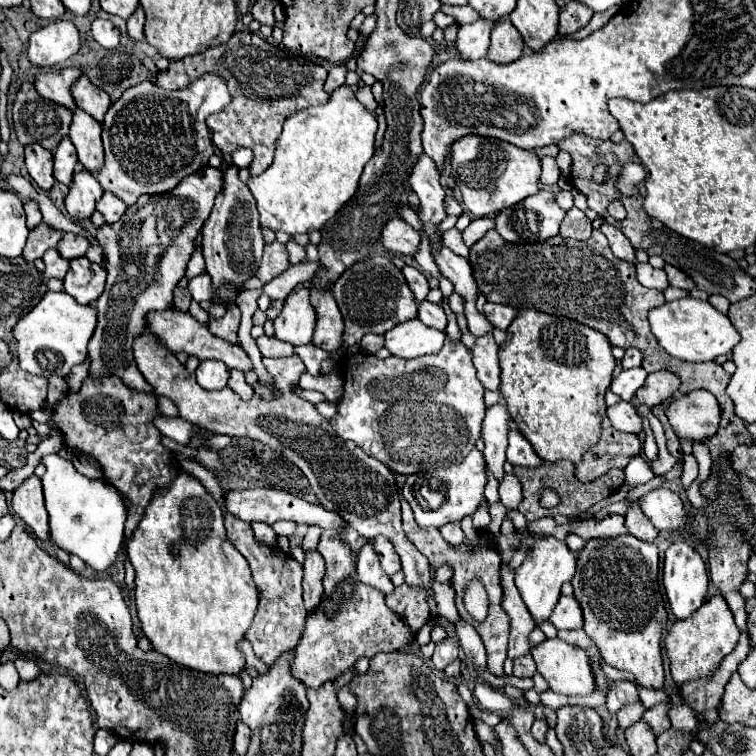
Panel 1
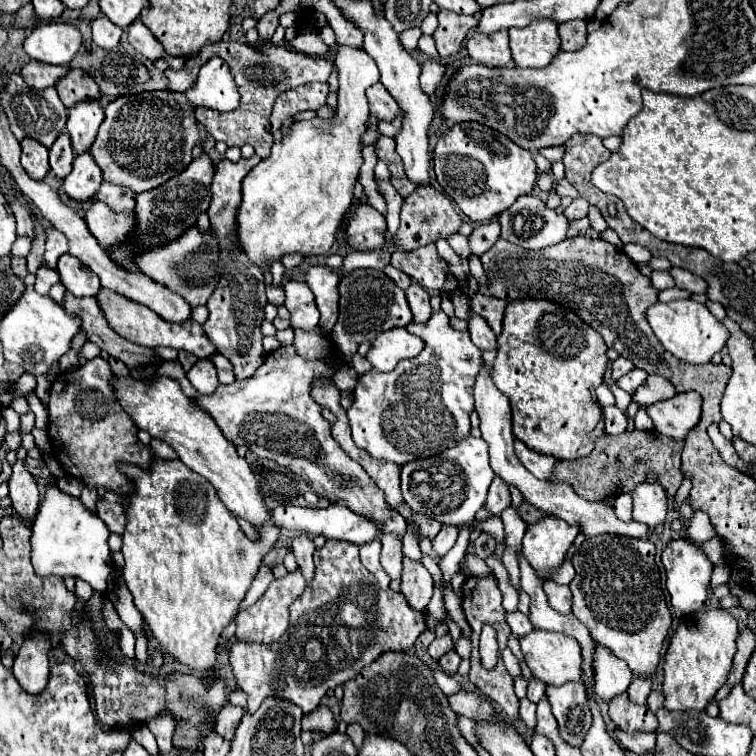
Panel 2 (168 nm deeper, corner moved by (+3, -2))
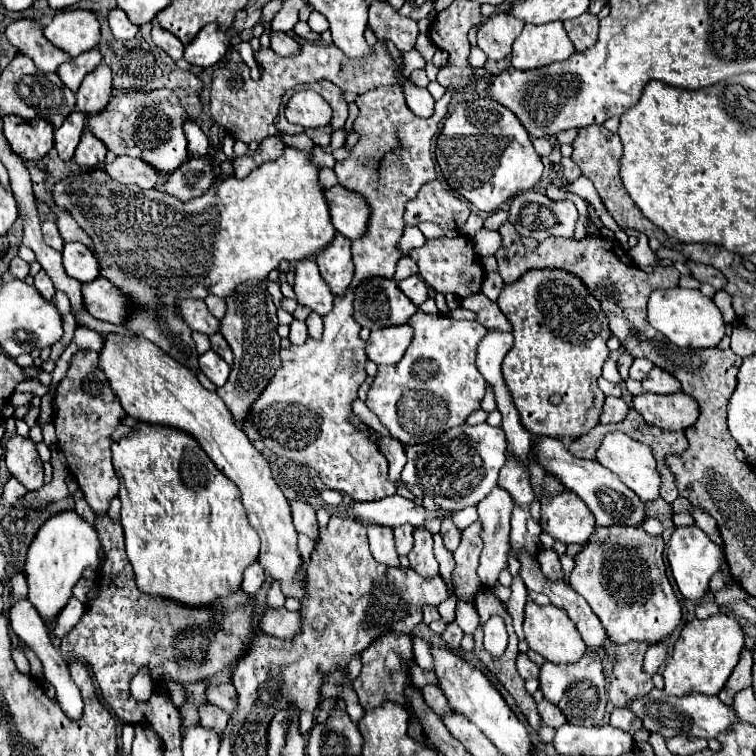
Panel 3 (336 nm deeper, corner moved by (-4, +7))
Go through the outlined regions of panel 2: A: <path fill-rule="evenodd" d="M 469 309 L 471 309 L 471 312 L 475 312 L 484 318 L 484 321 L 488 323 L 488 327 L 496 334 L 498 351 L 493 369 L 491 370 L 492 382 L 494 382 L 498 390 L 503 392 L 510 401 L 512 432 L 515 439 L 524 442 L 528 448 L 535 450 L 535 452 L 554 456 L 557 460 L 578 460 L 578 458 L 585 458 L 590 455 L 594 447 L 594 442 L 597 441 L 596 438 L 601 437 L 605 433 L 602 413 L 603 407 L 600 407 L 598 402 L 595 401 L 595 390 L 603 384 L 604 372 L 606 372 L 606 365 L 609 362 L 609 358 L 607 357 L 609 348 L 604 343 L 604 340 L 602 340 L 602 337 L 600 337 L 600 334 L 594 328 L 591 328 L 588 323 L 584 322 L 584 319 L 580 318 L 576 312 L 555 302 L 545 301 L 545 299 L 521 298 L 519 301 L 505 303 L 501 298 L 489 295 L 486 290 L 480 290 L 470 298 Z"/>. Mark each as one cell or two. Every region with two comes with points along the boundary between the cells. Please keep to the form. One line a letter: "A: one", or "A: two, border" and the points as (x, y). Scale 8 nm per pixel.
A: two, border (506, 303), (502, 316), (502, 329), (497, 337)

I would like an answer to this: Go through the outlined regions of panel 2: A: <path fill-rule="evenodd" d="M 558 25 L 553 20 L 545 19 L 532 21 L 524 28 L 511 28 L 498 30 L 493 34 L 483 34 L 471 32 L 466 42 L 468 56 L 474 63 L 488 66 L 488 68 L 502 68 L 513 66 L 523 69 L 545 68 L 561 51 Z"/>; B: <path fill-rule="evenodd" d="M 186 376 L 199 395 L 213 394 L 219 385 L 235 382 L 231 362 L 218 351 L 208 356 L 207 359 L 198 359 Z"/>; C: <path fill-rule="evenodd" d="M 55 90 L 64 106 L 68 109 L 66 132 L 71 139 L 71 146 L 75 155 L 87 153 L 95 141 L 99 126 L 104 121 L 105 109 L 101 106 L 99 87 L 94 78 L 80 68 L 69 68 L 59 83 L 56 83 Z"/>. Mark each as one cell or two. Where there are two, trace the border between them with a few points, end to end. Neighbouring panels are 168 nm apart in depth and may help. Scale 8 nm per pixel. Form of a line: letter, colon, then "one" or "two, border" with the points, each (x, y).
A: two, border (509, 31), (508, 45), (512, 65)
B: two, border (206, 359), (215, 367), (217, 380), (220, 384)
C: two, border (99, 99), (80, 100), (68, 109)

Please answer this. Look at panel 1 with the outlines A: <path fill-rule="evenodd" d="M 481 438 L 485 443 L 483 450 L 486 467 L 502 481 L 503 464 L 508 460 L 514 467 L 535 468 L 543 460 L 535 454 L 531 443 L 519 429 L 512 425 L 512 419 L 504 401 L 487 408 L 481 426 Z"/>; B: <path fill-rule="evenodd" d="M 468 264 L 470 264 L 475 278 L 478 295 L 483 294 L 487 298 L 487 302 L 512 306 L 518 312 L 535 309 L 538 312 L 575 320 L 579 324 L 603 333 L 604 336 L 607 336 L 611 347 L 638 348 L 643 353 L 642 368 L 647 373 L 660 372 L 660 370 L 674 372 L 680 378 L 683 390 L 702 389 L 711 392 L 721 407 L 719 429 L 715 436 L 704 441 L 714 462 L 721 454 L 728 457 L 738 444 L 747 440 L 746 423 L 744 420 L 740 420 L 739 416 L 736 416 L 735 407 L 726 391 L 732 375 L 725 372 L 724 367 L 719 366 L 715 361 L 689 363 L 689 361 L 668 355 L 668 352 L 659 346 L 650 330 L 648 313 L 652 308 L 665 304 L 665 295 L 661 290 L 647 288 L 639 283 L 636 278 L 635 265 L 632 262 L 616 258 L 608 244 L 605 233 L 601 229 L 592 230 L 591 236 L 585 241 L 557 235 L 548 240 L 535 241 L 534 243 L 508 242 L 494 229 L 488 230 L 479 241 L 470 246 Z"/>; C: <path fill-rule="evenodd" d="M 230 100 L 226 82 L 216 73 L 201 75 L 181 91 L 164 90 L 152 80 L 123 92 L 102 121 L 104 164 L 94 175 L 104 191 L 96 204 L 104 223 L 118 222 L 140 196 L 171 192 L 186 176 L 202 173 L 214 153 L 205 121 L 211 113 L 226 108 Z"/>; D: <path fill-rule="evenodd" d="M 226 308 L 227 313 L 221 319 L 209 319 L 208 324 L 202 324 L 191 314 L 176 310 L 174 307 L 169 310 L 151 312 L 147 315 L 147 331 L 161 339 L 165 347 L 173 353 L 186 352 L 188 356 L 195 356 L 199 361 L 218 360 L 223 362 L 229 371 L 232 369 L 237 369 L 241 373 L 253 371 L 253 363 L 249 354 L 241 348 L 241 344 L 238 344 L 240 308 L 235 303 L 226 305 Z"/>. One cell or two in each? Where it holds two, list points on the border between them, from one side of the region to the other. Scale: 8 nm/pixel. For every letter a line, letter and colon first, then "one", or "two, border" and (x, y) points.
A: two, border (512, 425), (507, 434), (506, 459)
B: one
C: two, border (104, 191), (107, 190), (117, 195), (128, 206)
D: two, border (208, 324), (208, 329), (218, 337), (237, 343)

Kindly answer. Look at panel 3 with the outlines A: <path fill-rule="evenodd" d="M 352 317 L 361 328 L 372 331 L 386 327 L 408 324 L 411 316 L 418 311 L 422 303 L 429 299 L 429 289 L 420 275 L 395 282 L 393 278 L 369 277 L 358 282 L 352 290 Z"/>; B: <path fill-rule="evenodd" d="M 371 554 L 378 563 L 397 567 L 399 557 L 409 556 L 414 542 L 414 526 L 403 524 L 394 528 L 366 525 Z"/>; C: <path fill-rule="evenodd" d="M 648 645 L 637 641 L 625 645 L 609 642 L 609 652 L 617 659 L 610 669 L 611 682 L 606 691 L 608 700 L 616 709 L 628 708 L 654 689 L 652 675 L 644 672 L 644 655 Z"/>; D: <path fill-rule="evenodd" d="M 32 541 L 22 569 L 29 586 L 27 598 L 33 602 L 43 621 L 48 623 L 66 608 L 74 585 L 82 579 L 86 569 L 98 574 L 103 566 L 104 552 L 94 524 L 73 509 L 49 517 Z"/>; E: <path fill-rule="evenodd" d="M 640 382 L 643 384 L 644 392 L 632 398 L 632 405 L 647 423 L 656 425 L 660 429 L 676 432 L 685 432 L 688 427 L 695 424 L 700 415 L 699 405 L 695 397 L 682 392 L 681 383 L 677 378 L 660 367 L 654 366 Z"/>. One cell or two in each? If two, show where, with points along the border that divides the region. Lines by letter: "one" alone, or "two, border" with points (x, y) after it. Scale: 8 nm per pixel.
A: two, border (398, 282), (398, 288), (417, 308)
B: two, border (393, 528), (394, 549), (400, 556)
C: one
D: one
E: two, border (681, 391), (669, 393), (644, 392)

